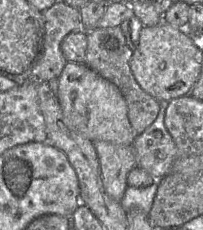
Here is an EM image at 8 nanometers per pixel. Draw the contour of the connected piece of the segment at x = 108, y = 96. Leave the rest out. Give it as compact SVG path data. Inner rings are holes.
M66 62L57 84L63 121L68 128L91 141L102 140L117 145L132 146L136 138L125 99L116 85L101 77L85 63Z

